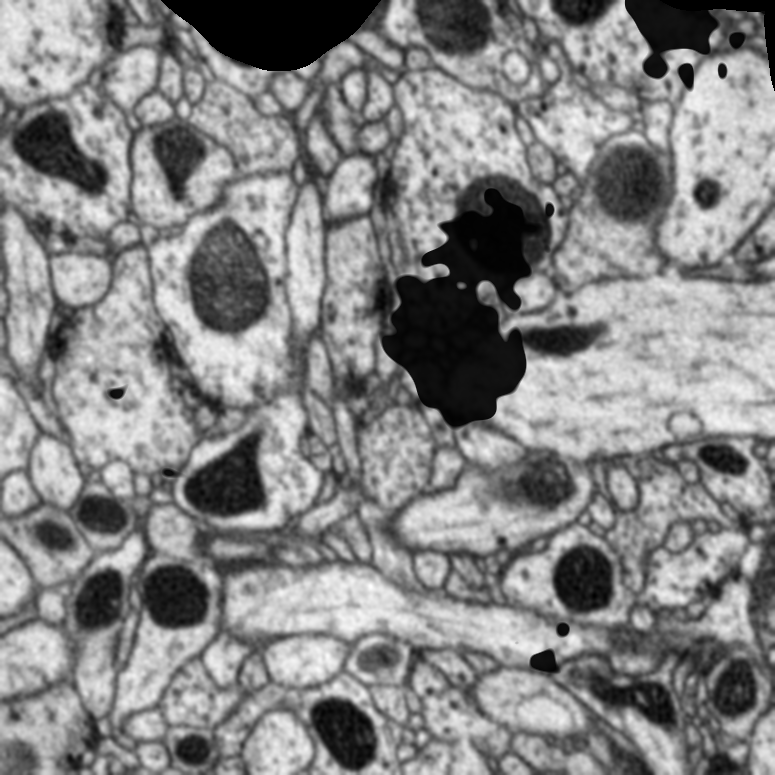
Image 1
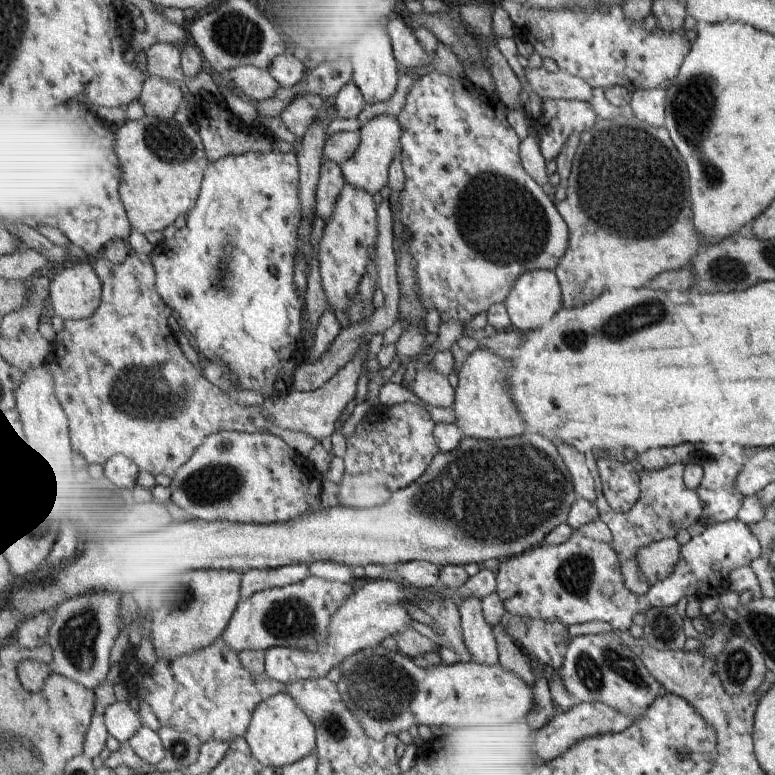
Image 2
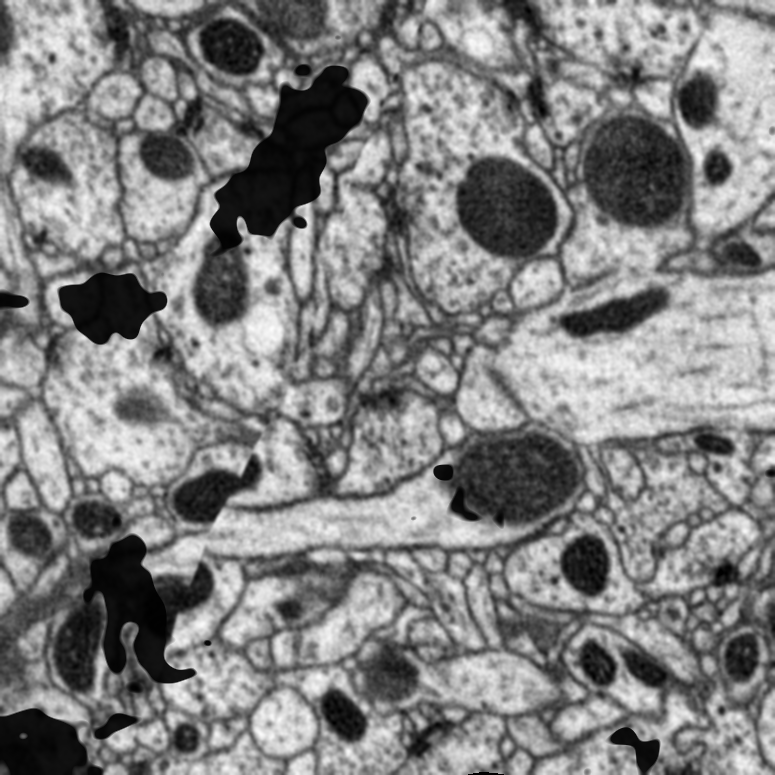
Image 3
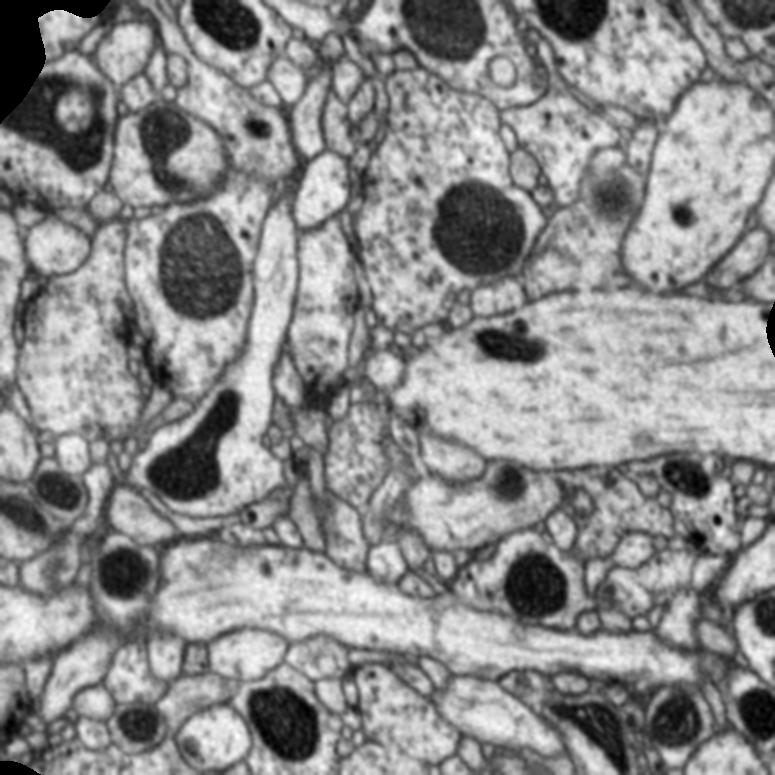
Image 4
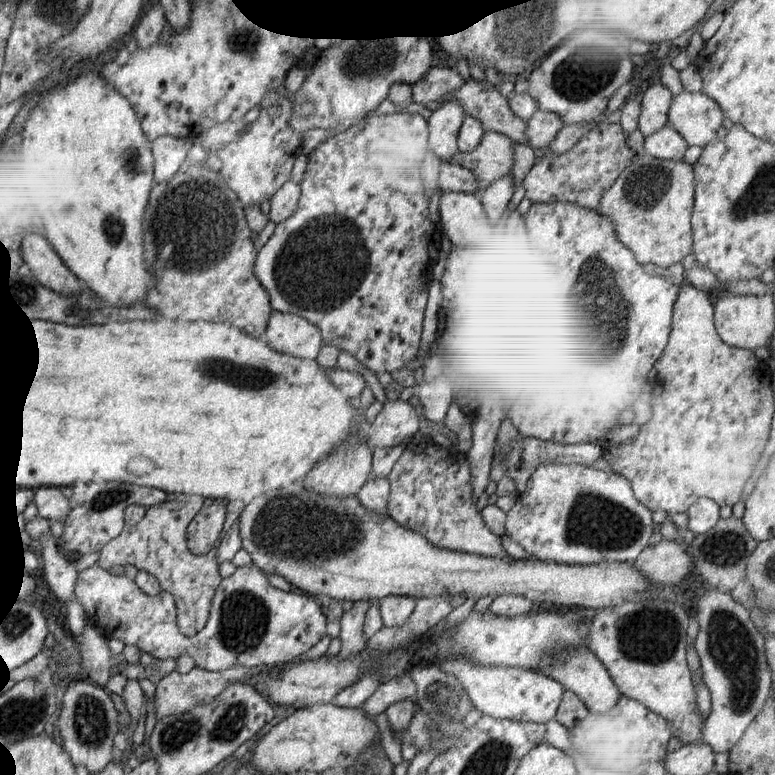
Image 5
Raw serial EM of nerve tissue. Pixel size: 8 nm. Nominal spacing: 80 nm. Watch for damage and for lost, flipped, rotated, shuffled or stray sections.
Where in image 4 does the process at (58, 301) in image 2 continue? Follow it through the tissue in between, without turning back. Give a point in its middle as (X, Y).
(55, 249)

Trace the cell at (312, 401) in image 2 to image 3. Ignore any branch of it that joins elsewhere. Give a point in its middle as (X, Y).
(321, 402)

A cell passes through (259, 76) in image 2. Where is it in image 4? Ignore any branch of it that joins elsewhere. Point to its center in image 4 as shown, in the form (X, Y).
(290, 82)

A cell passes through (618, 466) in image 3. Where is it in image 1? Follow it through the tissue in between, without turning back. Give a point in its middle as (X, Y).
(625, 489)

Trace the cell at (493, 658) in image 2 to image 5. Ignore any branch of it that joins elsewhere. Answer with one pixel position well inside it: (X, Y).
(350, 636)

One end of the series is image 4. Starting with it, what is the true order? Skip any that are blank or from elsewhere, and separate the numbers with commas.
4, 1, 5, 3, 2

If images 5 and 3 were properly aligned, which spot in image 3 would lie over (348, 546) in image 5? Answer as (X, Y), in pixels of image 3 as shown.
(481, 492)

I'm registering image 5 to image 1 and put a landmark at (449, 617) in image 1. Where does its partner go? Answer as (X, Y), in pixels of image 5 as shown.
(376, 657)

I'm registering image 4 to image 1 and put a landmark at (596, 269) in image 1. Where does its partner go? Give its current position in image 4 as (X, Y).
(569, 279)

